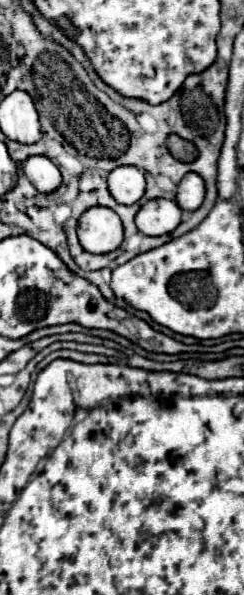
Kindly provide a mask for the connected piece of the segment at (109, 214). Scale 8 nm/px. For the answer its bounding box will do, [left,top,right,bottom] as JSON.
[77,206,123,254]

